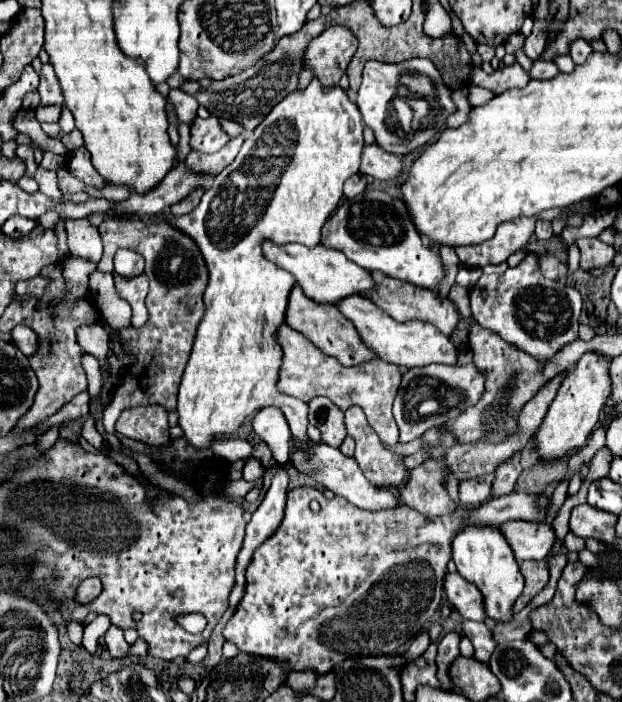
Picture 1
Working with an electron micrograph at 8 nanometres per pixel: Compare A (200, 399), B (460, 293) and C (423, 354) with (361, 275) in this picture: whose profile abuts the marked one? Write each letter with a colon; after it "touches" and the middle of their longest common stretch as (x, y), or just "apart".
A: touches (283, 243)
B: apart
C: touches (348, 296)

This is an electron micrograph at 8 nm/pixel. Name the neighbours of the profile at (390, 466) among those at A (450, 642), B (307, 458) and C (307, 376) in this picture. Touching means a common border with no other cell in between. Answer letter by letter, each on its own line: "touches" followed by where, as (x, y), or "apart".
A: apart
B: touches (367, 478)
C: touches (368, 421)

